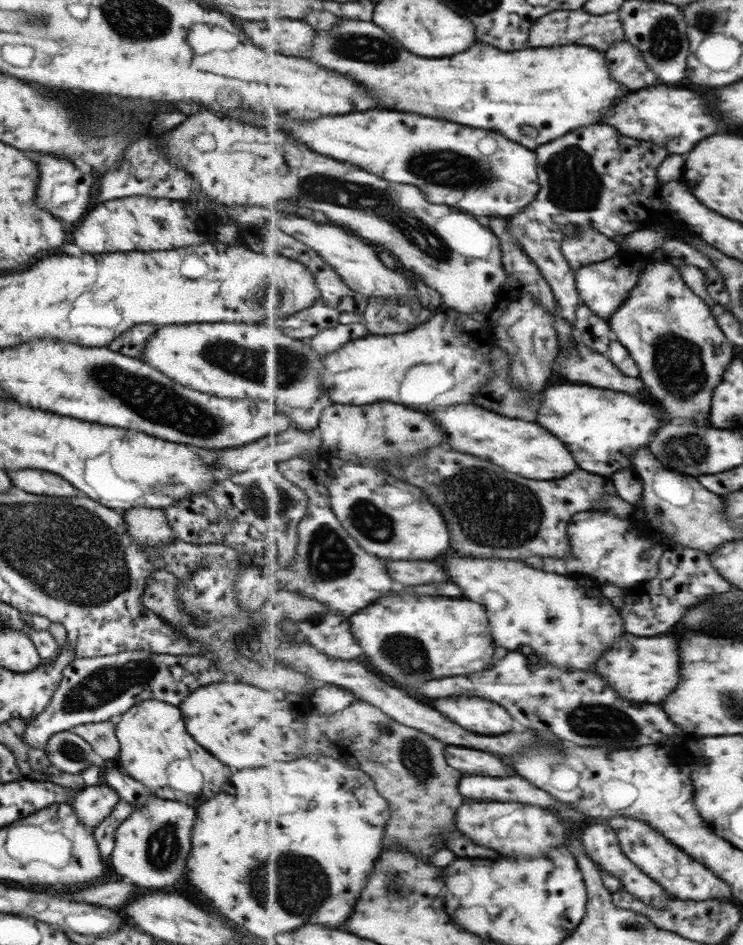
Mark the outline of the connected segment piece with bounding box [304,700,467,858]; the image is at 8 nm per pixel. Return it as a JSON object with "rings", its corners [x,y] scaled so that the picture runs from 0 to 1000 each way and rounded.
{"rings":[[[478,742],[472,747],[462,751],[440,756],[420,753],[412,749],[410,754],[412,777],[409,798],[429,797],[431,794],[443,799],[454,799],[454,802],[470,807],[474,812],[497,819],[505,828],[505,836],[510,842],[525,849],[525,869],[521,871],[518,884],[521,885],[521,897],[526,895],[548,895],[548,899],[559,899],[559,904],[583,906],[588,899],[599,897],[594,891],[596,883],[619,880],[614,874],[614,861],[616,855],[627,850],[629,846],[620,840],[618,828],[620,816],[612,815],[599,800],[599,789],[588,781],[568,772],[545,768],[536,762],[518,756],[515,750],[502,747],[498,743]]]}

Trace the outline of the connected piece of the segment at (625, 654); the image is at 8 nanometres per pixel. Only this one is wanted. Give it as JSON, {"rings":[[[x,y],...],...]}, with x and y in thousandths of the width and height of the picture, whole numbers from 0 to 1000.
{"rings":[[[841,670],[833,674],[825,686],[817,687],[810,692],[809,699],[803,704],[798,704],[793,711],[809,714],[825,730],[832,731],[836,739],[847,739],[852,743],[890,743],[892,739],[898,739],[903,732],[908,732],[911,724],[918,722],[917,717],[917,698],[914,698],[914,679],[903,673],[887,673],[860,675],[849,670]]]}

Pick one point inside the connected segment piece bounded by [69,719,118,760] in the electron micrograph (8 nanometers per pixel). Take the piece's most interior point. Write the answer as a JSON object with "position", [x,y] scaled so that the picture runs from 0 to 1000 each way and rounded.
{"position":[136,779]}

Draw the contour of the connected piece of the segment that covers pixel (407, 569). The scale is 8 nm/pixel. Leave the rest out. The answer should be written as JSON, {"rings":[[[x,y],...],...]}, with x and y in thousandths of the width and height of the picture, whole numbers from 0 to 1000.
{"rings":[[[521,593],[521,599],[526,599],[526,610],[534,616],[542,616],[545,620],[561,620],[561,618],[575,618],[575,616],[604,616],[604,610],[596,605],[591,597]]]}

